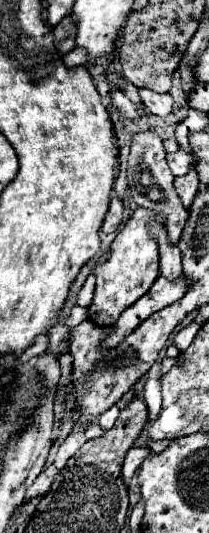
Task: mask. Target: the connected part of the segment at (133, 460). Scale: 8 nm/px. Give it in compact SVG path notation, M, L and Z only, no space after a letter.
M135 445L135 447L131 447L131 451L127 453L125 463L123 463L123 475L125 475L125 483L127 483L127 485L129 485L131 477L135 475L135 471L141 467L141 463L143 463L143 459L145 459L147 453L149 453L149 449L147 449L145 445Z

